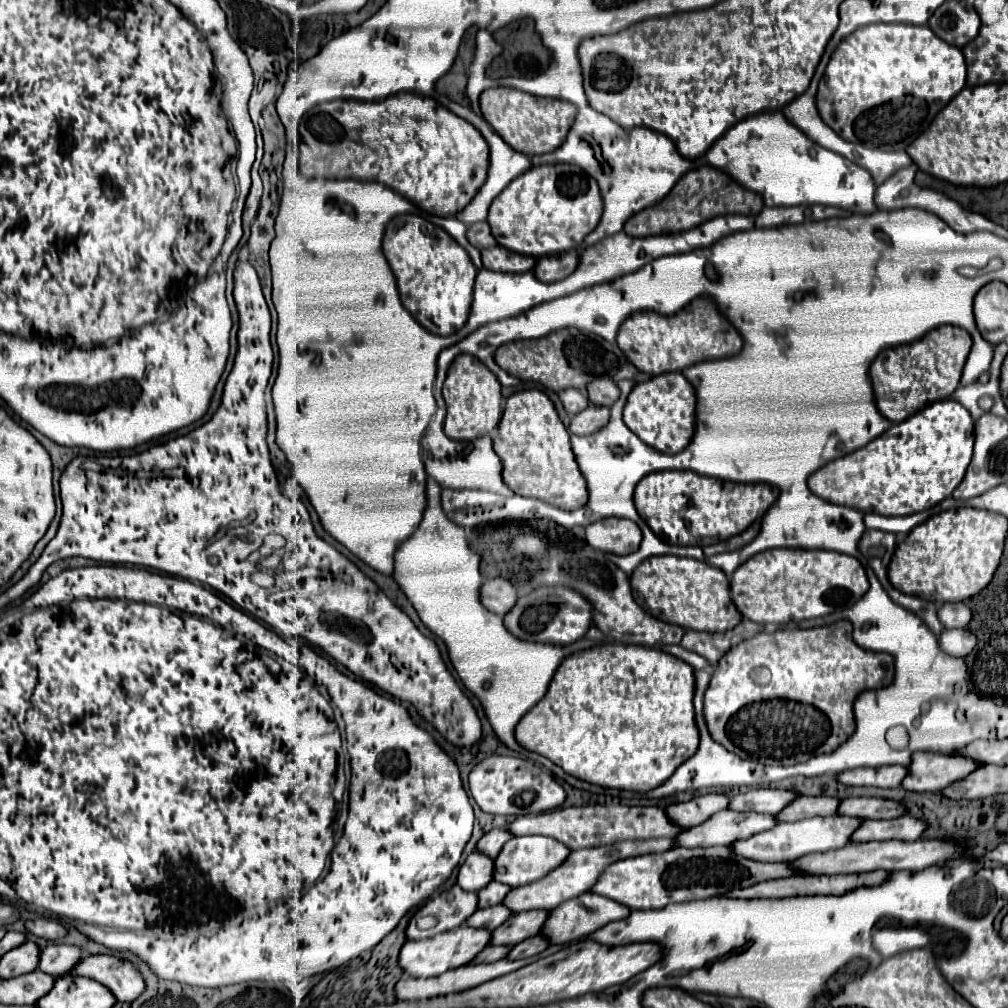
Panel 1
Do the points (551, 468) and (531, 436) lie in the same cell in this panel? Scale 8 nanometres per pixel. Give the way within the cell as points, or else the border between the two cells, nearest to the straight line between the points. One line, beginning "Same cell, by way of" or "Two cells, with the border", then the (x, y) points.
Same cell, by way of (540, 454)

